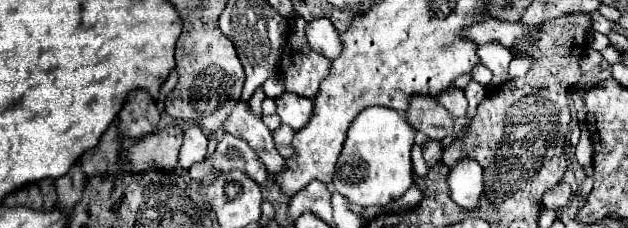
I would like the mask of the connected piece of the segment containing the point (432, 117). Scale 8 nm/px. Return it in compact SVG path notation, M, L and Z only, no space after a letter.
M415 95L407 113L407 121L421 133L431 139L441 141L443 137L453 133L453 117L451 113L437 103L435 97L429 95Z

